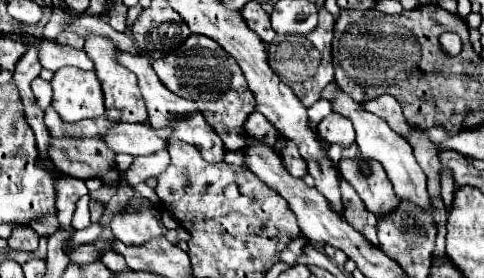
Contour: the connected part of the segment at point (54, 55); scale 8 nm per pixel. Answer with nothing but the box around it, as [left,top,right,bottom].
[16,27,94,71]

